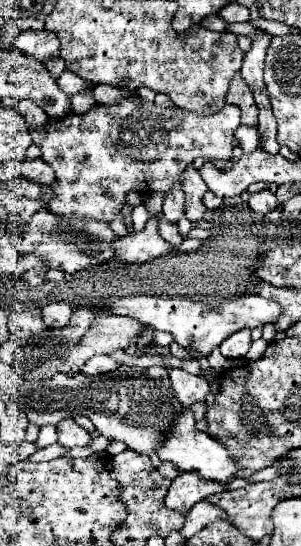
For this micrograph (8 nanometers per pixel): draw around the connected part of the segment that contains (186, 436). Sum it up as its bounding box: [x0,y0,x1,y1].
[157,408,237,482]

